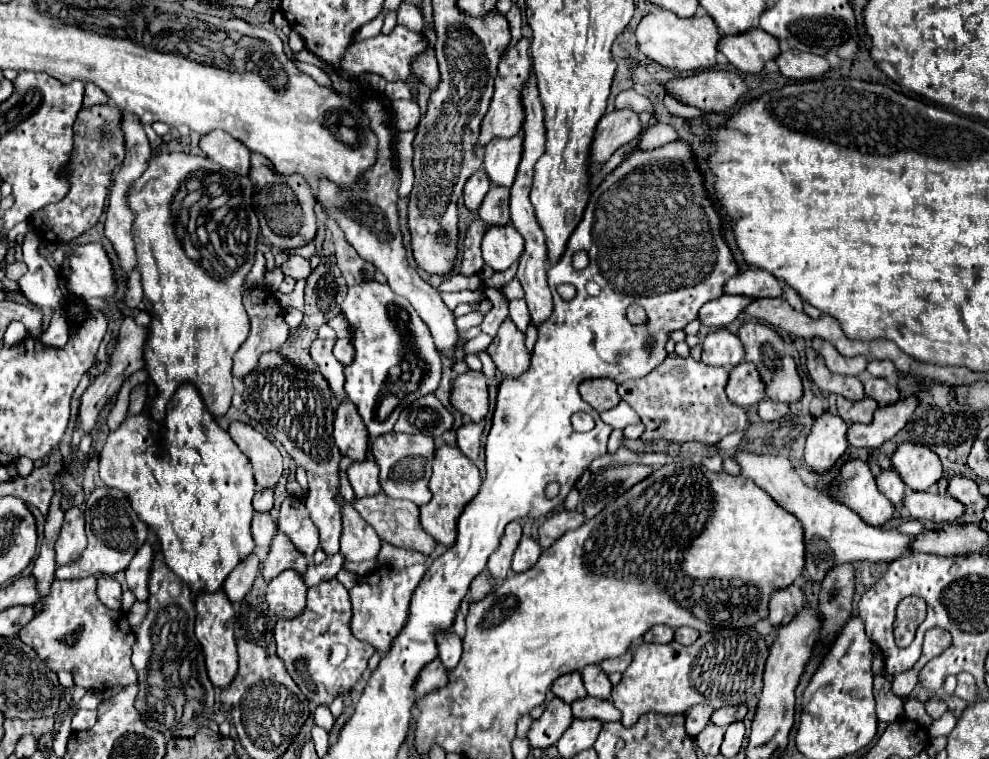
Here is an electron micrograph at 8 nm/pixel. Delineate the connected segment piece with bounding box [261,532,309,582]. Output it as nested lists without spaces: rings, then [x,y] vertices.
[[[277,532],[273,542],[271,542],[271,550],[263,562],[263,578],[269,582],[271,578],[275,578],[277,574],[281,574],[287,568],[297,570],[299,574],[303,574],[307,570],[307,556],[303,556],[295,544],[289,542],[289,536],[283,532]]]

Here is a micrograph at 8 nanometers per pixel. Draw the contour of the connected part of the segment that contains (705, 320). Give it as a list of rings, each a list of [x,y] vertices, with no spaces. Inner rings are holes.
[[[723,294],[717,300],[707,302],[701,310],[699,310],[699,322],[703,326],[715,326],[715,328],[725,328],[727,324],[731,324],[743,310],[745,306],[751,302],[751,298],[747,296],[729,296]]]

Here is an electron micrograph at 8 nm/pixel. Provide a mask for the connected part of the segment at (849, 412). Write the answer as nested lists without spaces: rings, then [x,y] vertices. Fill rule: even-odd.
[[[837,396],[837,414],[845,420],[845,422],[859,422],[859,424],[871,424],[873,420],[873,412],[877,408],[877,402],[871,400],[869,396],[865,396],[859,402],[851,402],[843,396]]]

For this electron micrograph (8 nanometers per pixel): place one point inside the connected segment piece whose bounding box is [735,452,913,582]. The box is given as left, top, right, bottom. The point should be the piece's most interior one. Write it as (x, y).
(834, 534)

